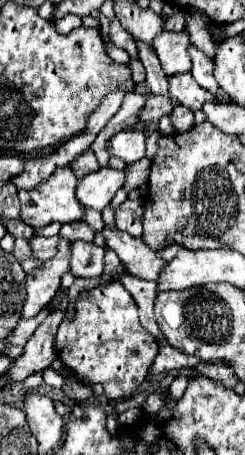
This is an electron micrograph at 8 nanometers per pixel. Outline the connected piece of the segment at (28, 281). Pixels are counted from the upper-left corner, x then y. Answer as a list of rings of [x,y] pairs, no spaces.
[[[59,238],[59,248],[57,254],[47,260],[43,266],[33,268],[27,278],[25,278],[25,290],[27,290],[27,302],[23,308],[23,318],[33,318],[37,316],[43,306],[55,296],[61,276],[69,270],[67,260],[69,260],[69,240]]]

